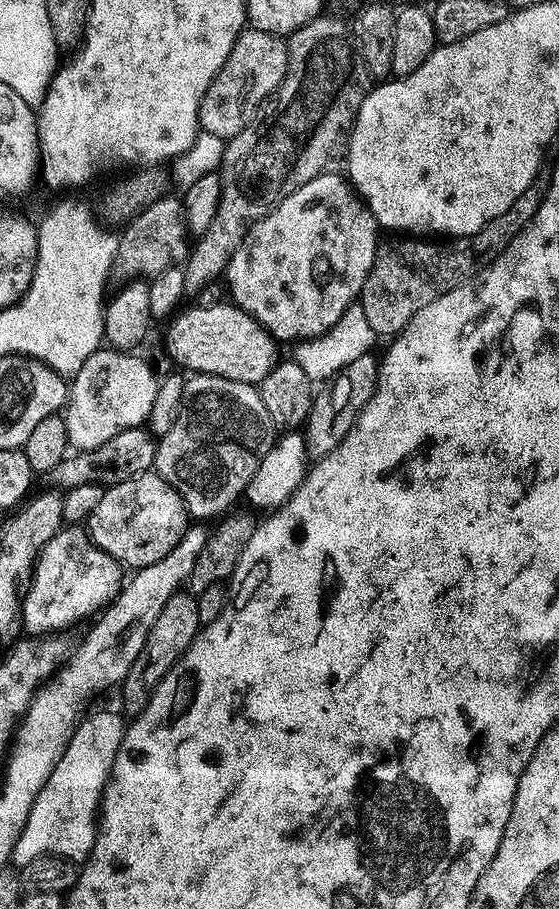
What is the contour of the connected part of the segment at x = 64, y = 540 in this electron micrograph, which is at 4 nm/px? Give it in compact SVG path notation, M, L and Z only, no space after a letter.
M64 526L46 542L40 551L31 584L23 594L23 627L28 632L29 630L32 632L56 632L59 628L68 628L71 624L86 619L87 616L95 617L116 599L125 576L126 572L120 561L100 548L83 527Z

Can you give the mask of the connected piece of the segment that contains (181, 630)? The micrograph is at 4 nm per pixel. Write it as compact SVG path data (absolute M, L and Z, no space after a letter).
M177 590L162 606L162 614L158 614L154 626L150 626L150 634L138 654L134 658L134 666L130 666L128 676L122 682L124 688L124 708L125 713L139 714L150 702L156 687L162 682L162 678L180 660L182 653L192 644L192 639L200 631L202 625L198 616L198 600L195 595L184 590Z

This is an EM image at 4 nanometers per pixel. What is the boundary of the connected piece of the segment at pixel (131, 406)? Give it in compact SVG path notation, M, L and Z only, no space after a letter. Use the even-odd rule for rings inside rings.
M101 346L82 362L82 370L71 377L68 402L62 415L68 443L75 451L94 450L116 434L141 427L147 421L150 406L154 406L158 376L142 357L136 355L140 354Z

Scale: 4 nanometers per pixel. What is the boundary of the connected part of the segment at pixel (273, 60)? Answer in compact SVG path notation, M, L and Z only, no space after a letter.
M245 27L234 42L222 70L210 82L200 103L200 128L218 134L225 142L247 126L265 99L282 82L287 72L287 43L274 34Z

